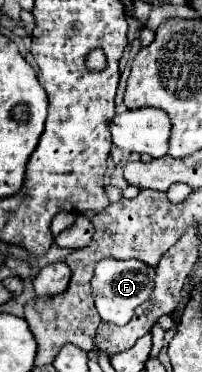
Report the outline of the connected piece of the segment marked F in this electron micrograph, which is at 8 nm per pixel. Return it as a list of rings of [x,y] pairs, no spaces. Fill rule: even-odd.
[[[104,258],[94,266],[94,276],[92,276],[92,296],[94,296],[94,306],[104,322],[124,326],[130,322],[134,310],[146,302],[152,294],[154,288],[154,268],[140,260],[114,260],[114,258]]]

